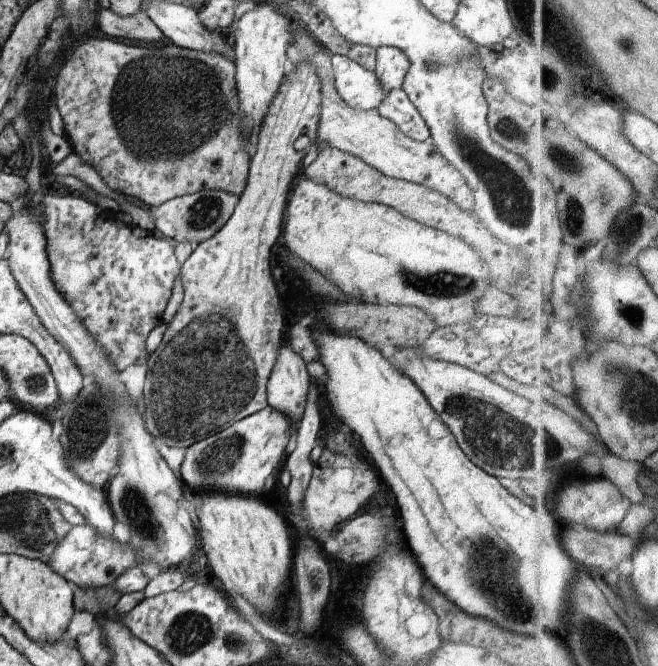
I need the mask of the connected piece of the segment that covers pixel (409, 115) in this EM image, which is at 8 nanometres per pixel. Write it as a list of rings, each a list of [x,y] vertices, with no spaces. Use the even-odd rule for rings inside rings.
[[[392,89],[377,109],[382,116],[395,122],[405,135],[414,140],[422,142],[431,138],[425,120],[403,89]]]

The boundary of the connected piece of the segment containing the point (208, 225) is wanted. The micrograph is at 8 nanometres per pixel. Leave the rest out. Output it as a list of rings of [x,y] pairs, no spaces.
[[[216,189],[201,191],[173,198],[159,207],[148,208],[158,228],[164,236],[170,236],[178,242],[194,242],[199,244],[212,238],[225,224],[234,212],[239,198],[231,192]]]

